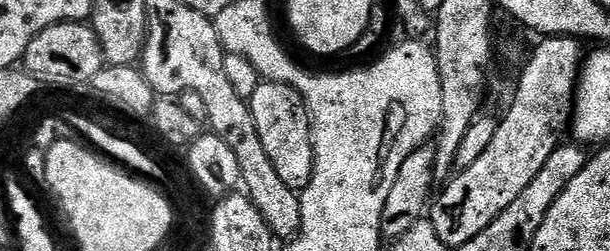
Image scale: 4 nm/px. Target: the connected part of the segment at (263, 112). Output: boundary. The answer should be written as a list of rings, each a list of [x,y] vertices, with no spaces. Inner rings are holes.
[[[264,80],[257,87],[257,91],[253,91],[249,104],[253,123],[257,127],[257,135],[261,135],[261,144],[265,146],[265,152],[273,162],[277,175],[281,175],[283,182],[289,183],[291,189],[301,191],[311,182],[315,166],[315,140],[311,138],[311,116],[307,104],[303,102],[303,96],[291,85],[282,85],[280,81]]]

